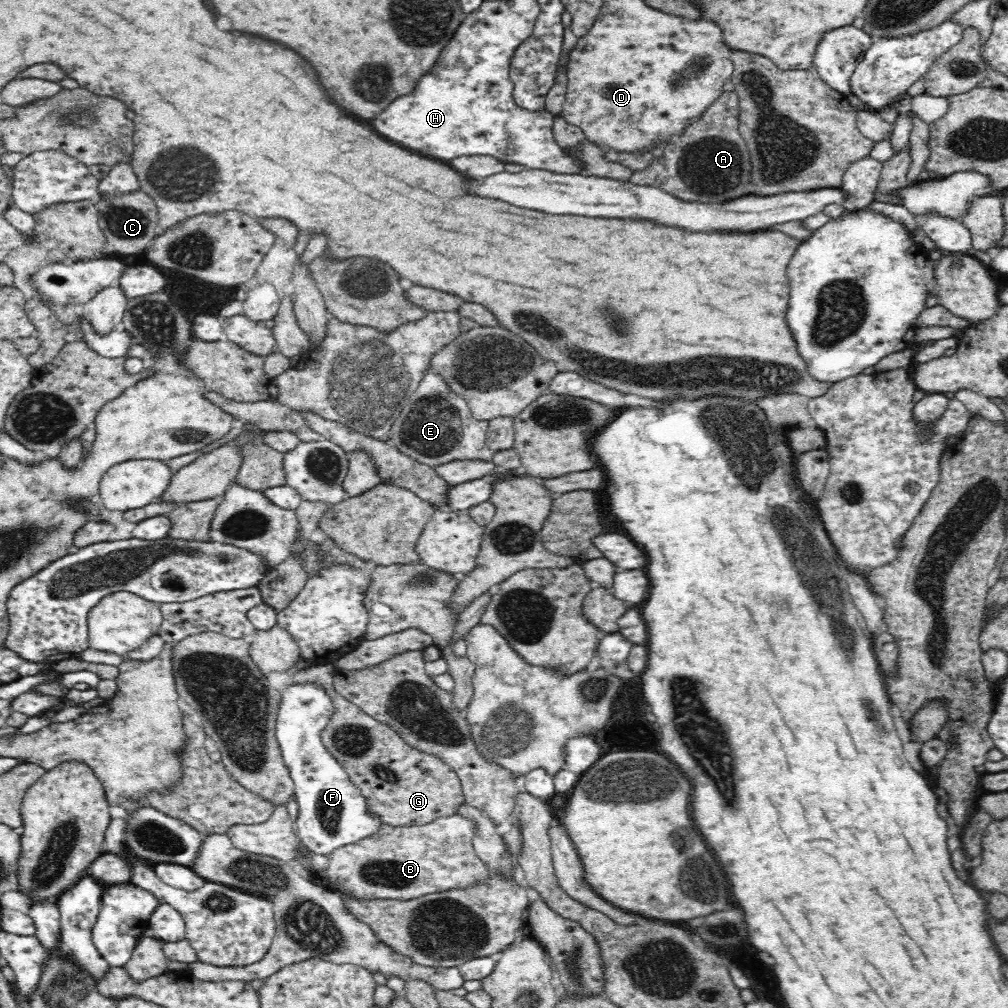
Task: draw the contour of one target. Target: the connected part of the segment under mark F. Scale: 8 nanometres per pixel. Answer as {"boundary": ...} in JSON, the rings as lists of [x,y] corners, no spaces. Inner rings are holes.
{"boundary":[[[307,681],[290,685],[281,694],[282,702],[275,724],[276,739],[294,781],[300,807],[295,830],[302,846],[315,855],[328,857],[340,847],[387,831],[389,827],[368,811],[368,803],[362,793],[321,742],[321,733],[334,714],[334,700],[328,691],[314,681]]]}

